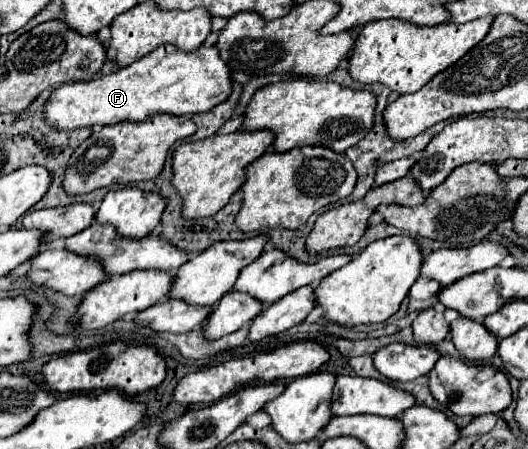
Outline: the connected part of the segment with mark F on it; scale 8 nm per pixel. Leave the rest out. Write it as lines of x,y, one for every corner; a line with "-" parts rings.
160,45
156,51
110,75
56,87
42,111
44,121
56,131
106,127
126,121
138,123
158,113
188,117
224,101
230,95
230,83
230,69
220,59
216,47
200,47
194,53
184,53
172,45

